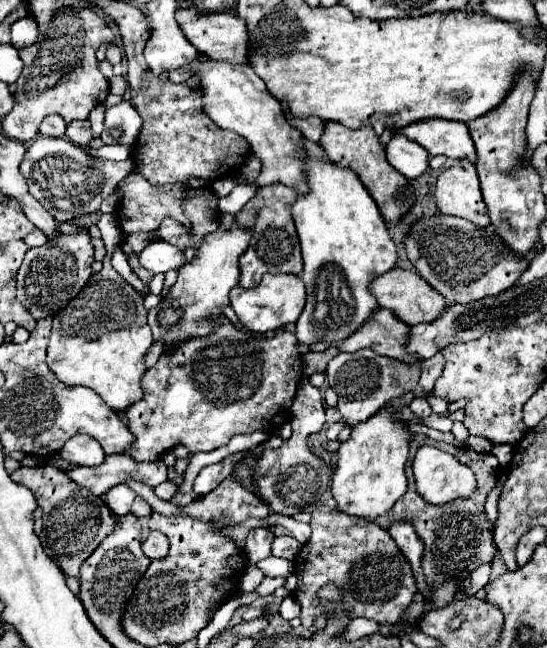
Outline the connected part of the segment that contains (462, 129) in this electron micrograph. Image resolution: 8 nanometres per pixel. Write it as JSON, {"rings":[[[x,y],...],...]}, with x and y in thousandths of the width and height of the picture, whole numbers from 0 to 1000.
{"rings":[[[799,182],[770,185],[733,198],[729,207],[740,207],[748,216],[770,222],[788,241],[810,238],[839,247],[854,244],[857,250],[872,247],[872,235],[865,228],[857,201],[843,188],[821,188],[821,185],[799,185]]]}

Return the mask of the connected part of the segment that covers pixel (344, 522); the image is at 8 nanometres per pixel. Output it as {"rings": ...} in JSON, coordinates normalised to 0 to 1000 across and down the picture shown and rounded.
{"rings":[[[583,781],[572,787],[565,809],[572,824],[539,861],[539,923],[550,932],[550,963],[558,969],[569,969],[572,957],[587,948],[576,932],[576,917],[598,898],[612,898],[631,907],[634,938],[649,954],[667,951],[693,963],[726,963],[733,944],[751,932],[762,904],[740,858],[711,821],[678,806],[645,809],[645,796],[631,796],[627,790],[616,790],[601,781]]]}

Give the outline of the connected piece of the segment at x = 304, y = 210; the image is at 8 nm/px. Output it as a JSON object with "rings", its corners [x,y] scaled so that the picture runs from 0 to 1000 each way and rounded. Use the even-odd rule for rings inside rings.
{"rings":[[[558,241],[554,272],[565,293],[561,299],[547,299],[532,318],[558,407],[550,432],[561,444],[561,469],[539,500],[543,525],[558,531],[580,525],[609,531],[634,522],[660,503],[645,497],[649,491],[653,497],[660,497],[664,488],[671,494],[689,475],[689,466],[675,454],[671,441],[689,420],[707,420],[722,410],[726,386],[711,367],[686,309],[675,302],[656,272],[642,259]],[[623,478],[631,478],[634,488]]]}

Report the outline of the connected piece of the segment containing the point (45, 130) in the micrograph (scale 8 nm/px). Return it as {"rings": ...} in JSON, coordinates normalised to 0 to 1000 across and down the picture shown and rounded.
{"rings":[[[93,176],[93,179],[86,179],[86,182],[75,188],[71,204],[75,204],[79,210],[101,210],[101,213],[112,213],[112,210],[119,210],[119,194],[122,194],[122,188],[119,188],[112,179]]]}

